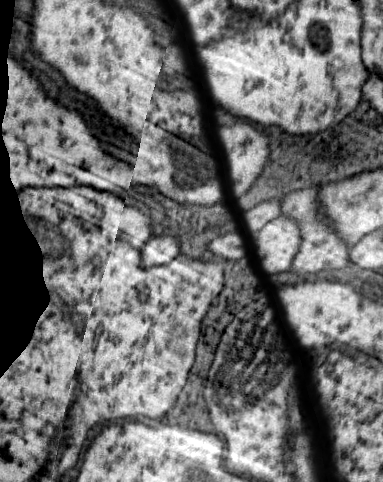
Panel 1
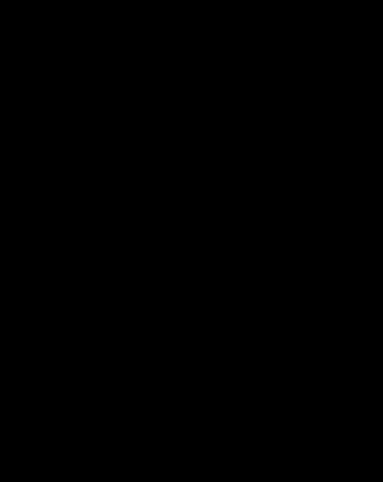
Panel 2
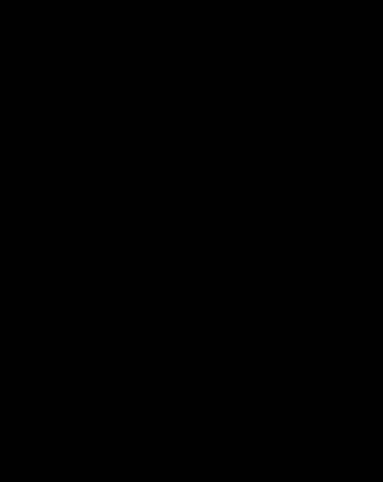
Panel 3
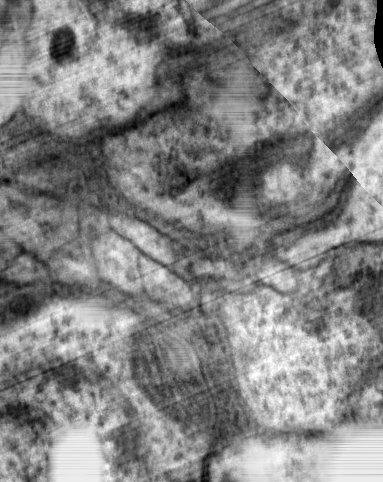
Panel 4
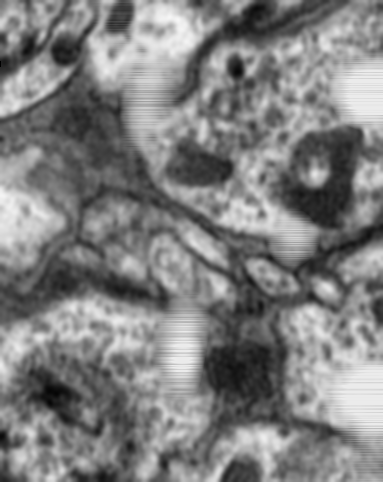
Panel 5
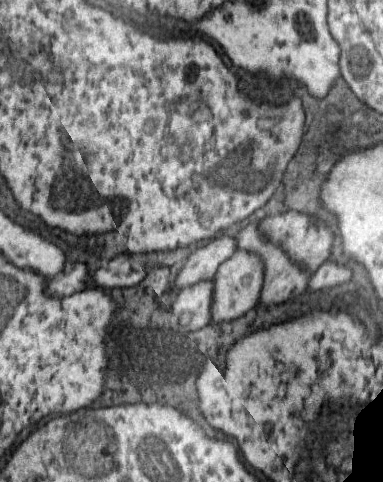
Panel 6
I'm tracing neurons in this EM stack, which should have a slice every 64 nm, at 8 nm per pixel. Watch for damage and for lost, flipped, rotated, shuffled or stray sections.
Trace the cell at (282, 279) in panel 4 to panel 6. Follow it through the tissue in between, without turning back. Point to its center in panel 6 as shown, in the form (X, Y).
(72, 278)

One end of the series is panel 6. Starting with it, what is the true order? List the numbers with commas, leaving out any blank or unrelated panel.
6, 5, 4, 1

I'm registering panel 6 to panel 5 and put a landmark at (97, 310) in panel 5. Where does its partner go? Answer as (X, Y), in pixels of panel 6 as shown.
(321, 323)

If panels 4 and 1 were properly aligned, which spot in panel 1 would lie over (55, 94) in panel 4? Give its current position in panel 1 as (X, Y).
(325, 85)

